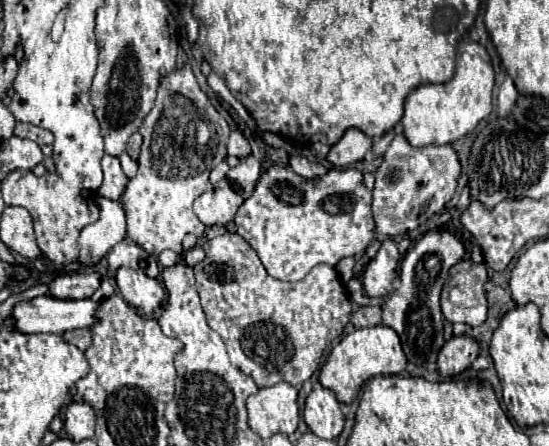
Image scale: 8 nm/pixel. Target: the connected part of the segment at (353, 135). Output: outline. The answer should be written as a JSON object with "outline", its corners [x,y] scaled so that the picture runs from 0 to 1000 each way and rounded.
{"outline":[[[638,287],[630,300],[601,332],[597,341],[597,363],[608,368],[612,377],[627,377],[638,368],[648,368],[663,359],[670,336],[678,332],[678,309],[670,309],[663,296]]]}

